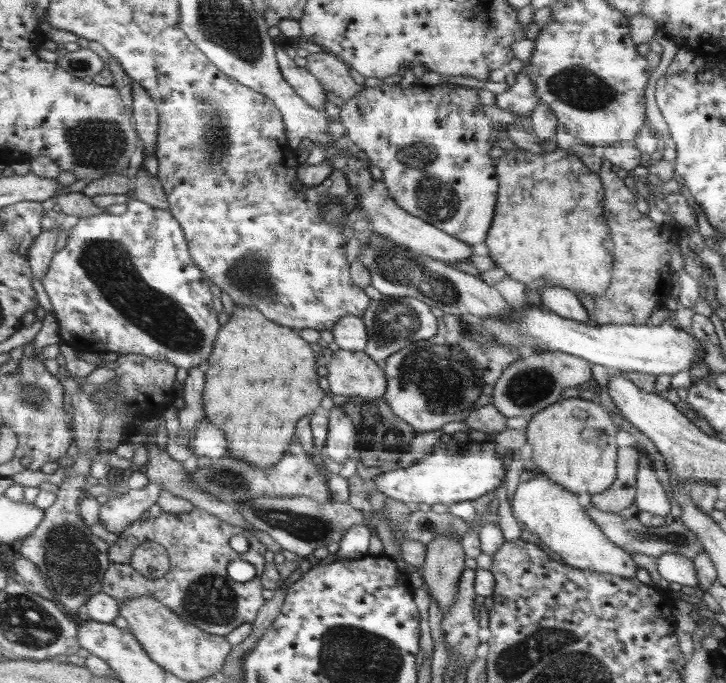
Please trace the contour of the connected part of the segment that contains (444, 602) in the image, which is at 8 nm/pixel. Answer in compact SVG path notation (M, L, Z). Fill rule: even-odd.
M438 536L427 545L427 551L425 587L428 595L436 599L440 612L444 612L456 602L459 581L466 571L464 559L467 556L461 540L455 540L453 536Z

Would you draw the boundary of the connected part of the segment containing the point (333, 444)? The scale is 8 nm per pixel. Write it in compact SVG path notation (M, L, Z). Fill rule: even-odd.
M334 405L329 412L327 439L321 452L334 462L345 463L357 457L356 440L354 423L344 414L340 405Z

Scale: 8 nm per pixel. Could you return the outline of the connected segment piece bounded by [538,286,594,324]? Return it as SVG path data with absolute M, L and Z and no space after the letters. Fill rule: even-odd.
M548 286L548 288L538 292L538 295L541 297L546 309L552 313L564 318L570 318L570 320L576 320L576 322L594 324L588 317L582 302L578 299L578 294L570 291L568 288Z

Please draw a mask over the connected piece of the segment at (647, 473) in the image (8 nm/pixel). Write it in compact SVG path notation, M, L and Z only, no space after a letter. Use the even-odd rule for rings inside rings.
M640 454L638 494L635 498L639 513L650 512L667 522L671 520L672 504L644 454Z

